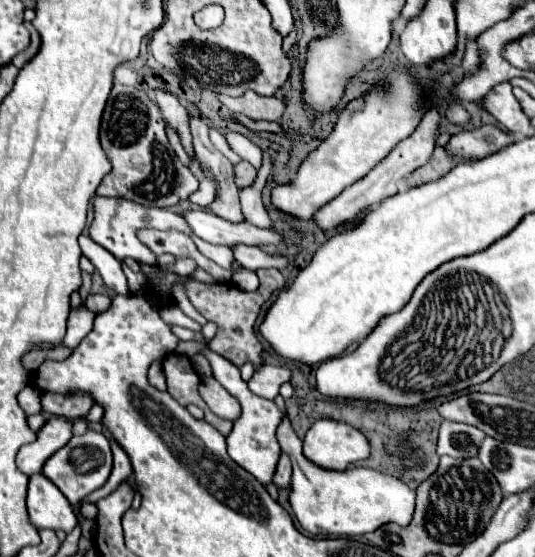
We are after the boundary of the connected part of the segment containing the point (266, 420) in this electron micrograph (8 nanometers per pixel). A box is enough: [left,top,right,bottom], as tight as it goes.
[200,349,284,485]

